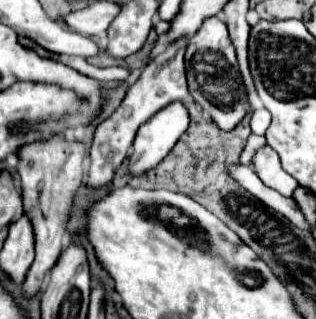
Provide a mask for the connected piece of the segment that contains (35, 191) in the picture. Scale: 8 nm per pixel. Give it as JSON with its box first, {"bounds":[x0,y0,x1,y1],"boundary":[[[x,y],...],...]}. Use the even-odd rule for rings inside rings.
{"bounds":[18,138,86,298],"boundary":[[[52,138],[52,142],[36,142],[36,146],[24,146],[18,152],[18,174],[24,190],[24,214],[30,218],[34,230],[36,258],[22,284],[22,296],[34,298],[46,278],[46,272],[58,262],[62,244],[70,240],[66,232],[66,220],[74,202],[74,194],[82,182],[82,158],[86,154],[84,144],[66,144],[64,138]]]}

